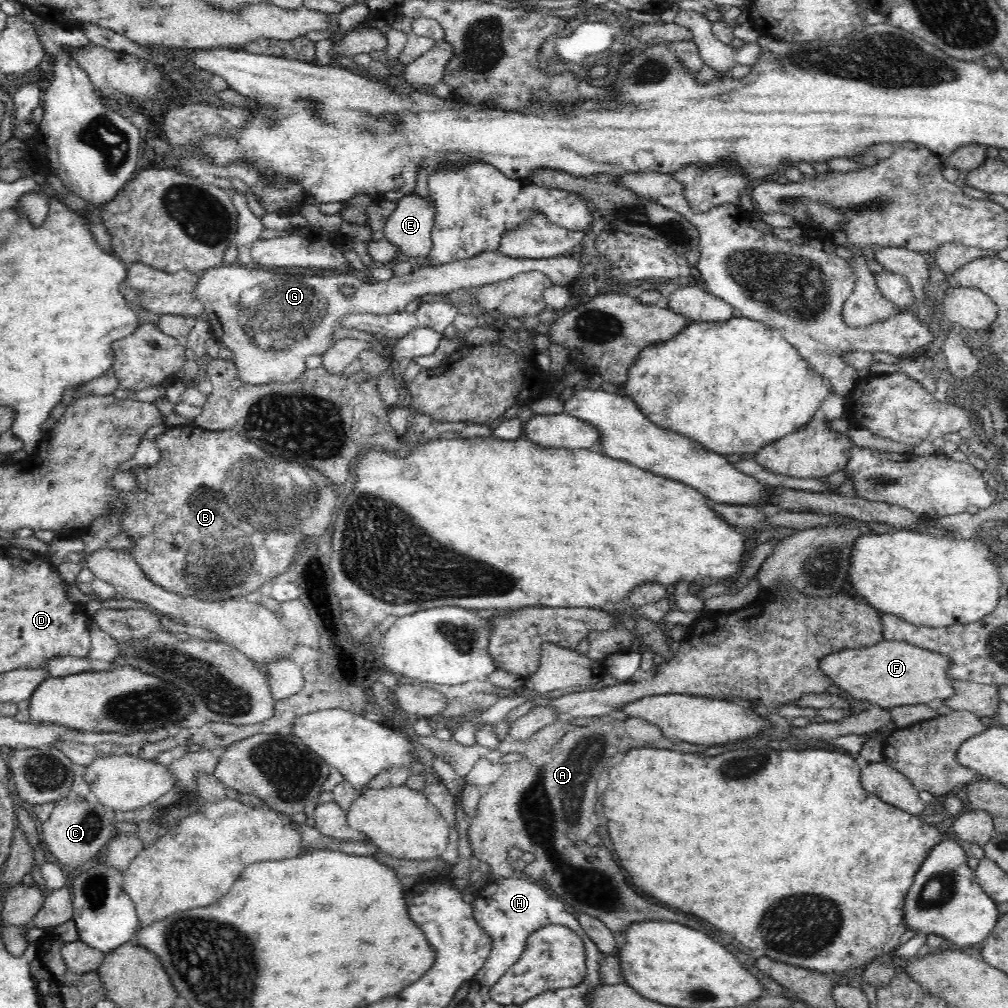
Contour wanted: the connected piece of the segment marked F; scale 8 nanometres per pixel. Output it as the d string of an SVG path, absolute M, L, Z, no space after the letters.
M882 639L878 644L864 648L838 650L822 656L818 660L818 667L824 675L830 677L830 682L848 693L856 700L870 700L873 706L891 709L895 706L926 704L934 698L944 700L954 694L951 681L946 675L946 668L950 666L946 655L927 651L902 641L887 641Z

